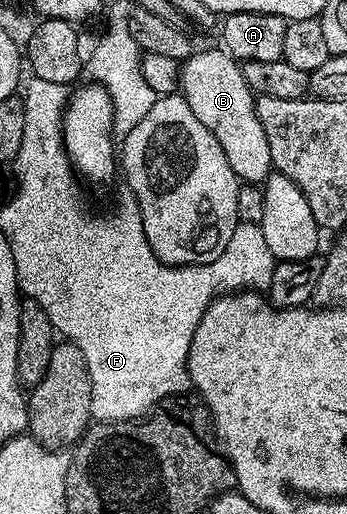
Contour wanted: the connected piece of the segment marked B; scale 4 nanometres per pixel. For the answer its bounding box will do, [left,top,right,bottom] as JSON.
[179,49,272,185]

